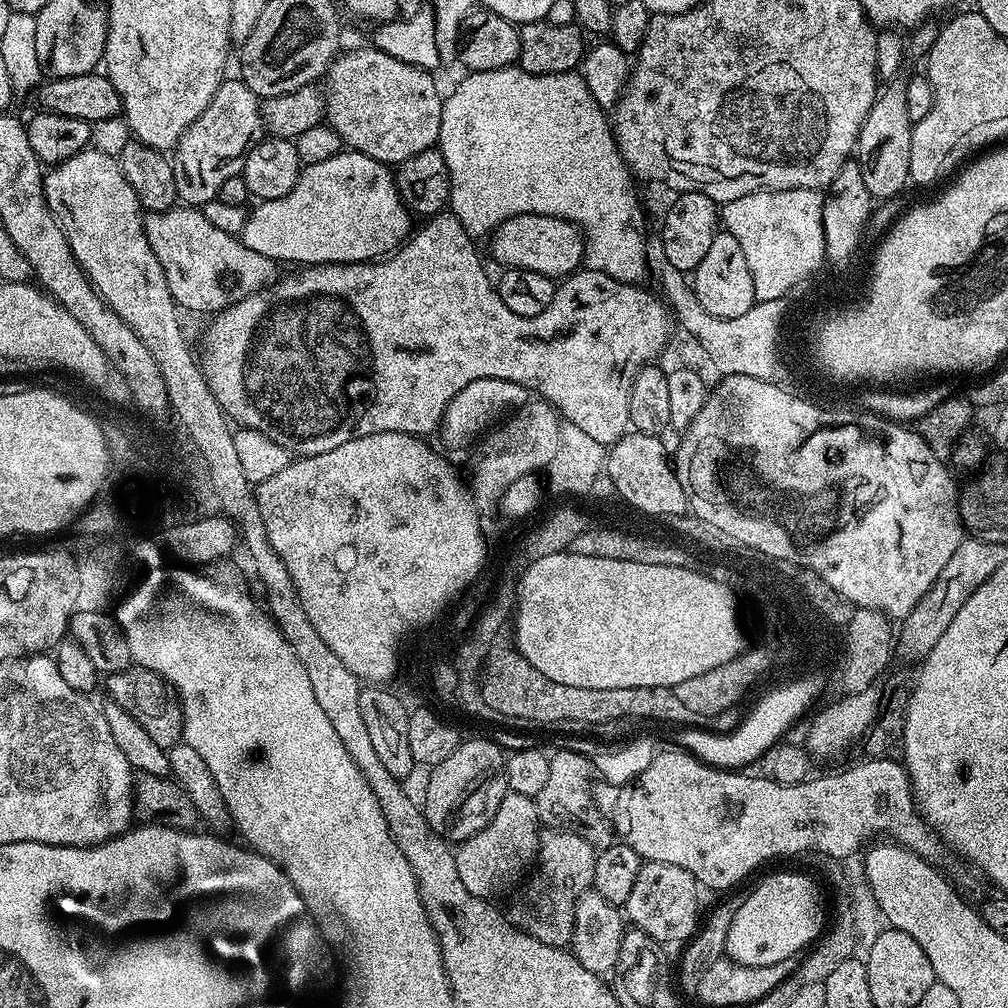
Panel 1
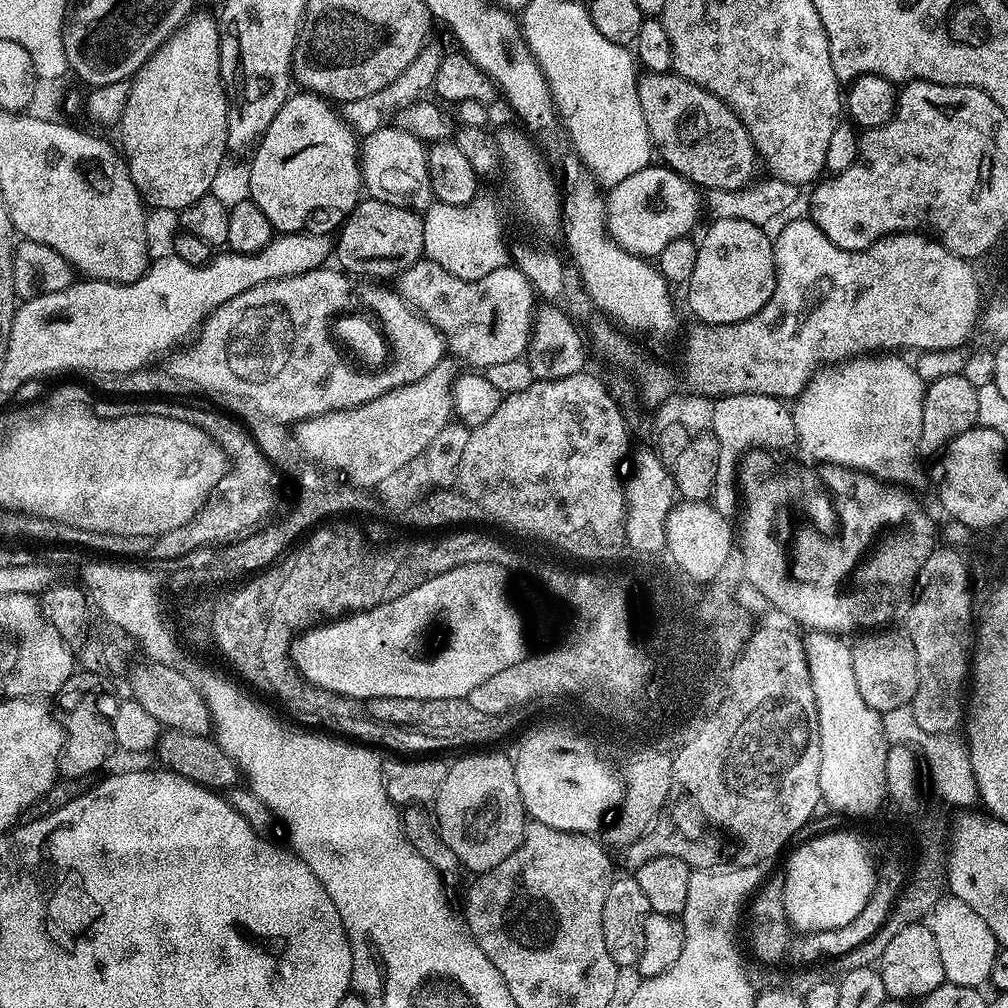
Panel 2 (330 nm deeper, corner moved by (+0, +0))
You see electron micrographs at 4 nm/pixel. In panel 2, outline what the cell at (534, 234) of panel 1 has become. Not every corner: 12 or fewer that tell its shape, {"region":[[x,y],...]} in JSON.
{"region":[[667,166],[606,192],[608,232],[654,258],[691,237],[701,193]]}

